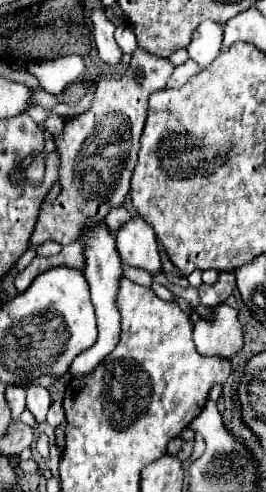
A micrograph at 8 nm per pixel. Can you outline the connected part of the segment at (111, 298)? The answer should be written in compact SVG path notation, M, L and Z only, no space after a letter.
M99 225L97 229L89 229L81 241L85 241L85 277L91 287L91 299L95 305L95 315L97 315L97 325L99 325L99 337L97 343L81 353L77 359L73 359L73 365L69 373L73 377L87 377L95 371L95 367L117 347L119 335L121 335L121 315L117 309L117 293L119 293L119 283L123 279L123 261L119 251L115 249L115 237L111 237L109 229L105 225Z

